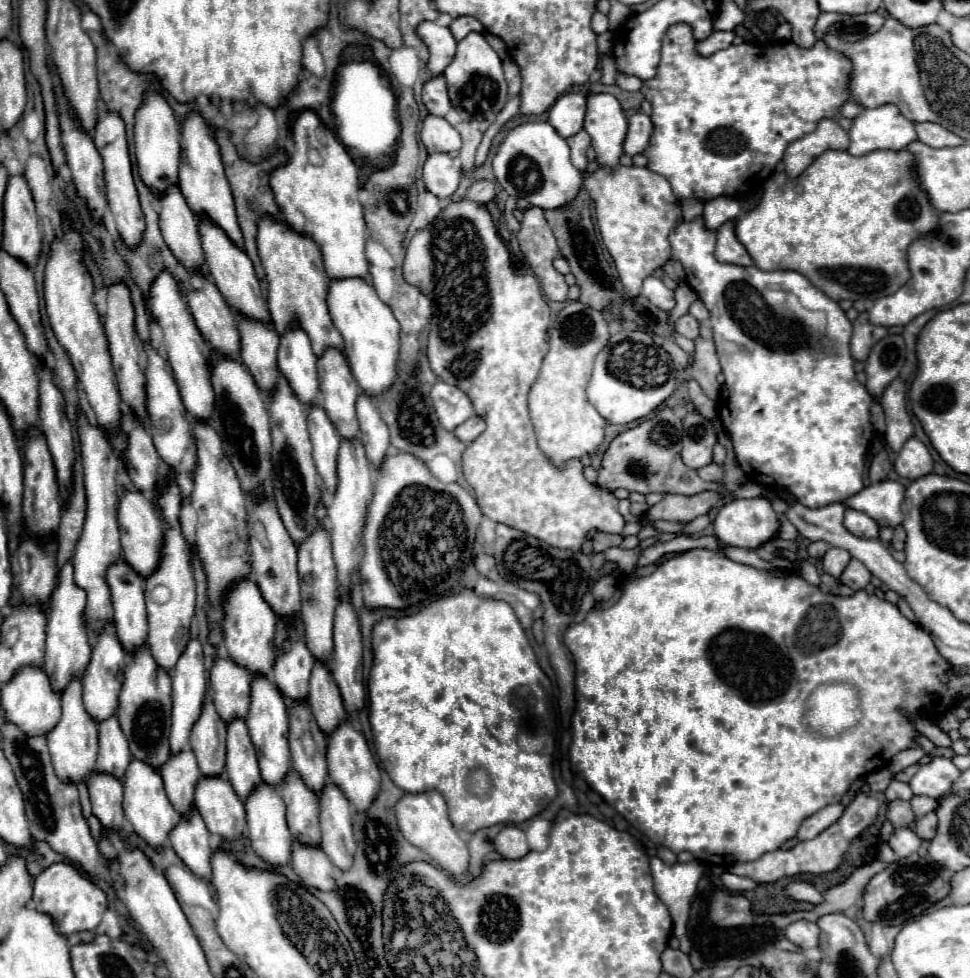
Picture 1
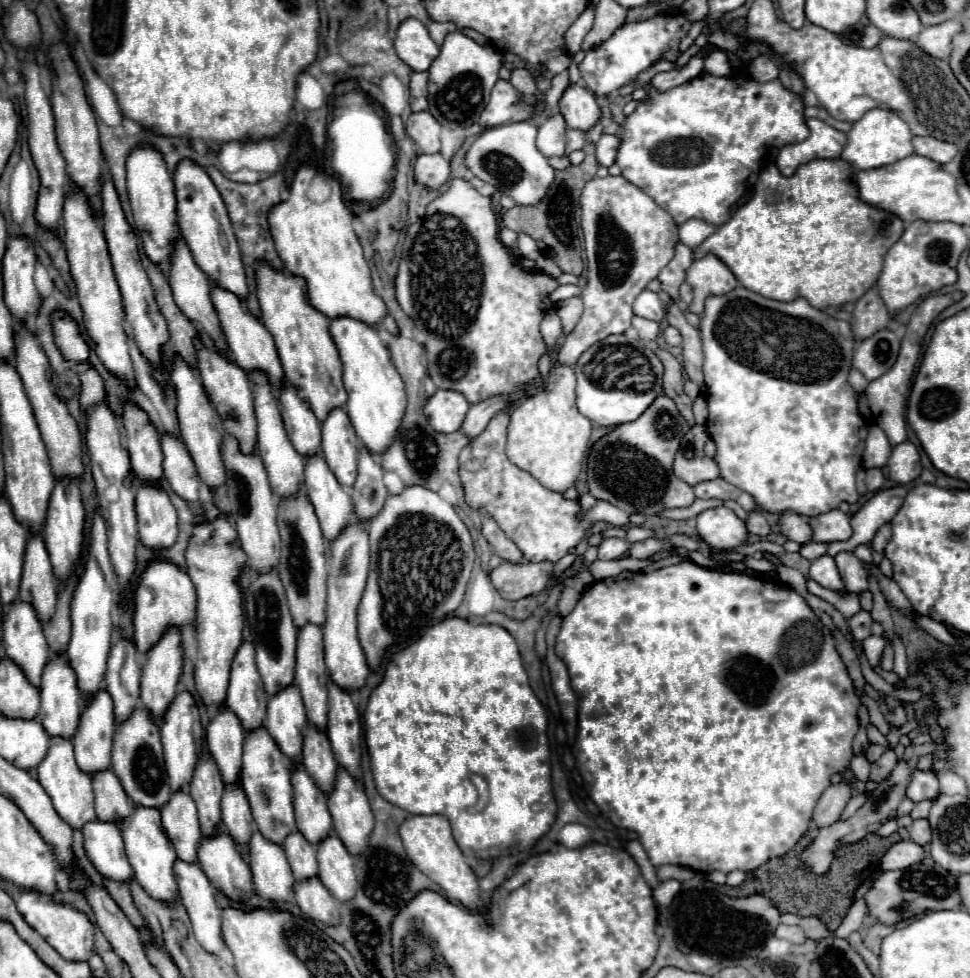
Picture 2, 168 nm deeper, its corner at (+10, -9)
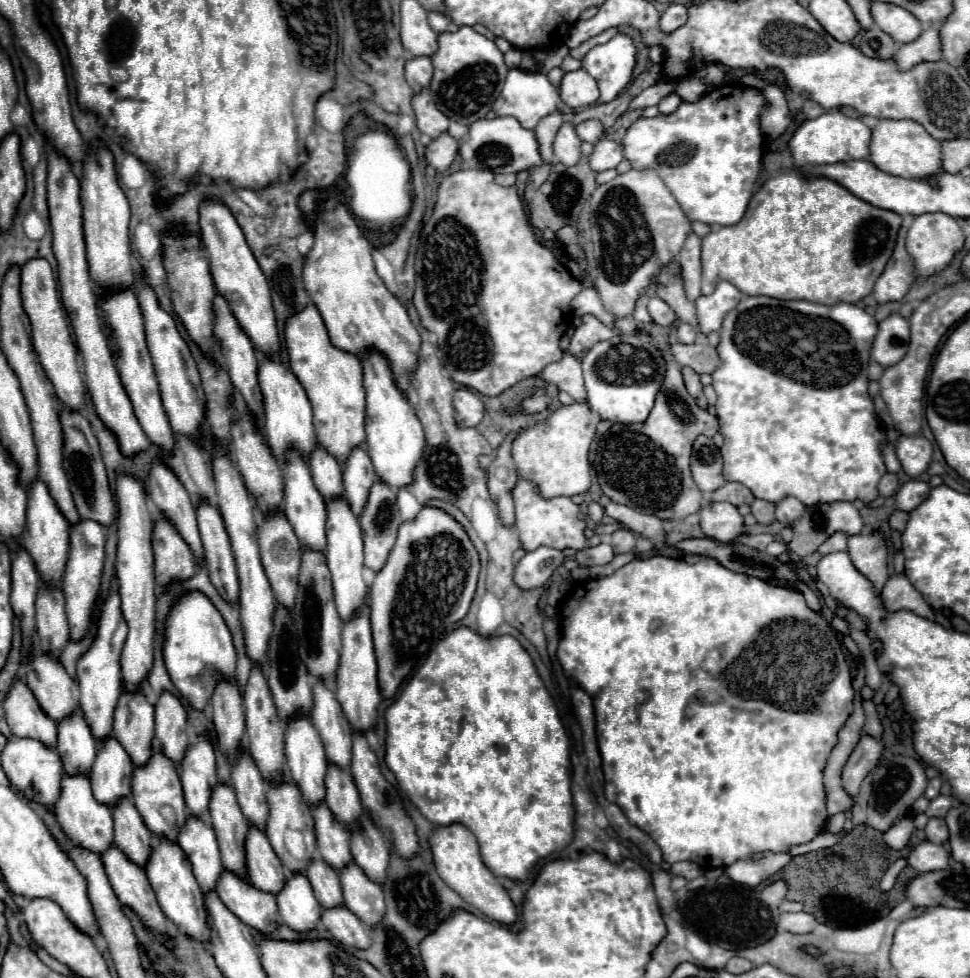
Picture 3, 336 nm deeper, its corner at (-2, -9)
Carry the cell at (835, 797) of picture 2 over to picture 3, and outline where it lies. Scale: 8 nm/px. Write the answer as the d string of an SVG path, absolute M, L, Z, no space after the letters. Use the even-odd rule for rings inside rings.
M864 734L860 738L858 746L854 748L854 752L850 754L846 766L844 766L842 786L848 790L848 794L852 794L852 796L858 794L858 788L860 788L862 780L878 764L880 756L882 756L882 744L880 744L880 740Z

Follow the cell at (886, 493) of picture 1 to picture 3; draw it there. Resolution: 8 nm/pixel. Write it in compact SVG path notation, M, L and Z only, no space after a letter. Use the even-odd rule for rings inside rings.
M910 480L906 484L902 484L902 488L896 494L896 508L898 510L914 510L930 492L930 486L922 480Z

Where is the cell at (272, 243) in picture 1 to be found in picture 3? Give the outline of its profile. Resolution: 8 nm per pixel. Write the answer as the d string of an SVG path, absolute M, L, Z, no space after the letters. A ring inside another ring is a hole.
M314 304L306 306L306 310L302 310L294 318L290 318L290 322L286 322L286 346L288 346L292 372L296 374L302 388L306 390L306 396L314 410L314 428L316 428L318 444L322 448L330 450L330 454L334 454L334 458L338 458L338 462L344 464L346 458L350 456L350 452L354 448L362 446L366 440L366 432L364 432L366 392L364 392L364 384L362 384L362 362L354 354L348 354L348 352L332 346L326 326Z

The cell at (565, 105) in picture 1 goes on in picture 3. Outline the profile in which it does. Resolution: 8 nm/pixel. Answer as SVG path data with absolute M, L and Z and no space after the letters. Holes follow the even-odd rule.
M564 122L556 134L554 156L556 156L556 162L564 166L574 166L580 158L580 138L576 136L574 126L568 122Z

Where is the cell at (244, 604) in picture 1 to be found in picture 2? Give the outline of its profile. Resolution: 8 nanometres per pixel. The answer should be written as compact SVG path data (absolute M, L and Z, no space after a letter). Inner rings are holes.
M244 640L232 660L226 706L242 718L244 730L254 730L254 726L262 726L264 722L266 702L268 694L256 668L256 648L252 642Z

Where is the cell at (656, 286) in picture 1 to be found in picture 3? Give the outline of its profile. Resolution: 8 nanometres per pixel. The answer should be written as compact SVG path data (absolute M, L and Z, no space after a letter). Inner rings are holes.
M656 296L648 300L648 312L650 312L652 320L656 324L660 324L660 326L668 326L668 324L672 324L676 320L674 310L666 302L662 302L660 298L656 298Z

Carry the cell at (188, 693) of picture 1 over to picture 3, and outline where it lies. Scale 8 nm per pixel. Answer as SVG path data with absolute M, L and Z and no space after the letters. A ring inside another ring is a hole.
M198 736L198 742L186 752L180 764L180 778L186 806L192 816L206 816L210 794L218 784L214 748L208 736Z

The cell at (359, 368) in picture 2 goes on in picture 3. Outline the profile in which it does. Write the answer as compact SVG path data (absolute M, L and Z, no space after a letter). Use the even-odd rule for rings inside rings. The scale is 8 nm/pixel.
M370 352L362 360L364 388L366 388L366 452L374 464L376 476L390 488L404 488L414 482L414 468L424 454L424 430L408 404L406 396L394 384L390 364L382 354Z

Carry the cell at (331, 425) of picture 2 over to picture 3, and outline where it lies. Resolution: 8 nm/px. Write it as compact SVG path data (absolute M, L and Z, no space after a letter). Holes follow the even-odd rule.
M354 448L344 464L344 498L350 504L350 510L360 516L366 498L370 492L370 486L376 482L376 474L372 468L372 462L364 448Z

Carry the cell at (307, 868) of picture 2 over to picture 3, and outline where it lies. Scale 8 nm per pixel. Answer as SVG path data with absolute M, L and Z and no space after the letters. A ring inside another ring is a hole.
M314 860L310 864L310 870L306 870L306 878L312 884L312 890L322 904L322 908L336 908L344 906L344 896L342 896L342 886L338 872L332 870L328 864L322 860Z

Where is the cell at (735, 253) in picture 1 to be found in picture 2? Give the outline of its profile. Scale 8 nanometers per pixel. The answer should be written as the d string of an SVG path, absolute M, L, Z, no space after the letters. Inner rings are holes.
M706 254L704 258L694 260L688 268L686 282L694 290L694 300L688 306L688 310L694 314L702 312L706 294L726 294L726 290L734 290L738 286L732 270L714 254Z

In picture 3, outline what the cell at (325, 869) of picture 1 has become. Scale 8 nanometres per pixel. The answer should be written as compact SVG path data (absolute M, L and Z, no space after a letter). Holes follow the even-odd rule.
M338 906L338 910L324 910L322 912L322 924L326 930L344 946L352 946L356 950L364 950L372 946L370 930L362 924L360 918L354 918L350 910L344 906Z

